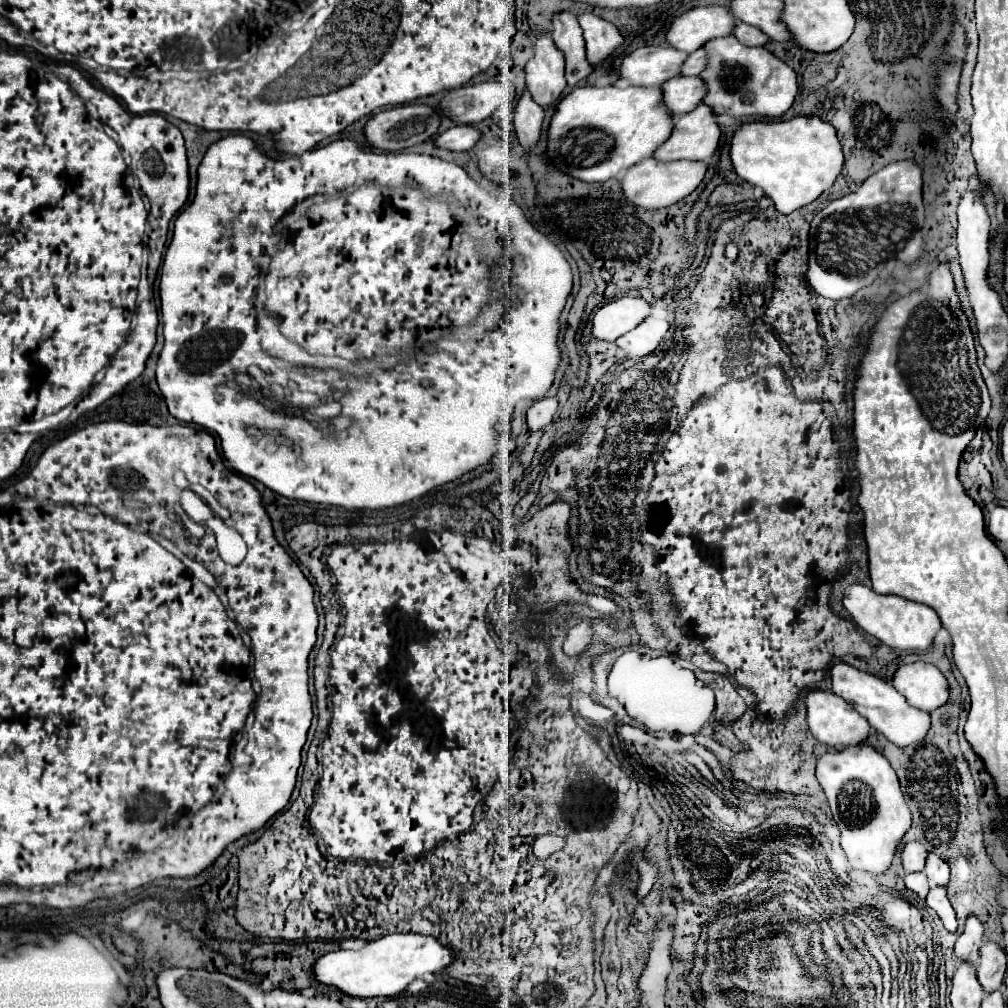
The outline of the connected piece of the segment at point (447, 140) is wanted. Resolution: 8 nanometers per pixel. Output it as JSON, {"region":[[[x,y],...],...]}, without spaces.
{"region":[[[454,126],[446,132],[440,132],[434,138],[434,146],[436,148],[444,148],[444,150],[452,150],[452,152],[464,152],[470,150],[480,138],[480,132],[472,126]]]}

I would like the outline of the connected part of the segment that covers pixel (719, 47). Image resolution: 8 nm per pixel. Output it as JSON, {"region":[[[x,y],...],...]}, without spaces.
{"region":[[[734,36],[708,40],[702,48],[708,58],[706,68],[698,74],[708,88],[702,104],[710,106],[714,114],[734,118],[780,118],[792,106],[798,92],[796,72],[766,48],[744,46]]]}

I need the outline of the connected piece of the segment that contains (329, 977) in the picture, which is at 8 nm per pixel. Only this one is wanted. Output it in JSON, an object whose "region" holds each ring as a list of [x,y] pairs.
{"region":[[[388,934],[366,942],[360,950],[336,950],[320,956],[312,964],[312,974],[322,986],[334,986],[346,996],[358,998],[392,998],[400,994],[412,980],[428,972],[440,972],[454,960],[454,952],[444,948],[432,936],[420,934]]]}

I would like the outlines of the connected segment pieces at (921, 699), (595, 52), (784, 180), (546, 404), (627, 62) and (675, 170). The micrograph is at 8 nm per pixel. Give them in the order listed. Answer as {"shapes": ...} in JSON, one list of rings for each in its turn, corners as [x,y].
{"shapes":[[[[904,664],[896,670],[892,684],[910,706],[924,712],[932,712],[948,700],[948,682],[934,664]]],[[[582,14],[578,18],[582,30],[584,30],[584,40],[586,40],[586,54],[590,64],[598,64],[604,58],[608,58],[620,44],[622,44],[622,34],[618,28],[596,16],[596,14]]],[[[794,116],[790,120],[744,122],[730,140],[730,160],[742,180],[762,188],[778,212],[790,214],[834,184],[844,154],[832,124],[820,116]]],[[[556,398],[536,400],[526,412],[526,422],[528,422],[530,430],[542,430],[546,424],[550,424],[556,416],[556,410],[558,410],[558,400]]],[[[644,46],[622,58],[618,74],[632,86],[662,86],[678,74],[686,56],[670,46]]],[[[646,158],[624,172],[624,176],[620,178],[620,190],[632,204],[640,208],[656,210],[656,208],[672,206],[680,202],[682,198],[686,198],[690,192],[698,188],[704,174],[706,174],[706,166],[702,162],[690,162],[690,160],[658,162],[656,158]]]]}

